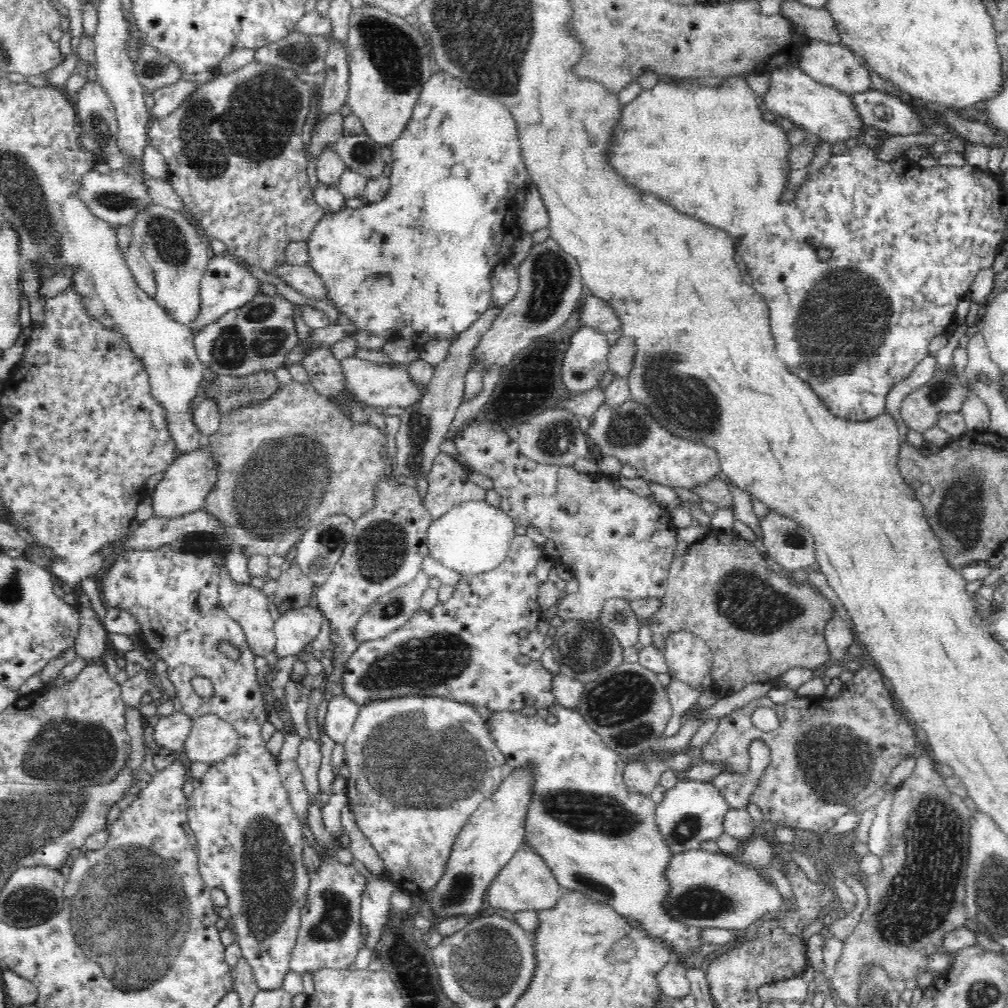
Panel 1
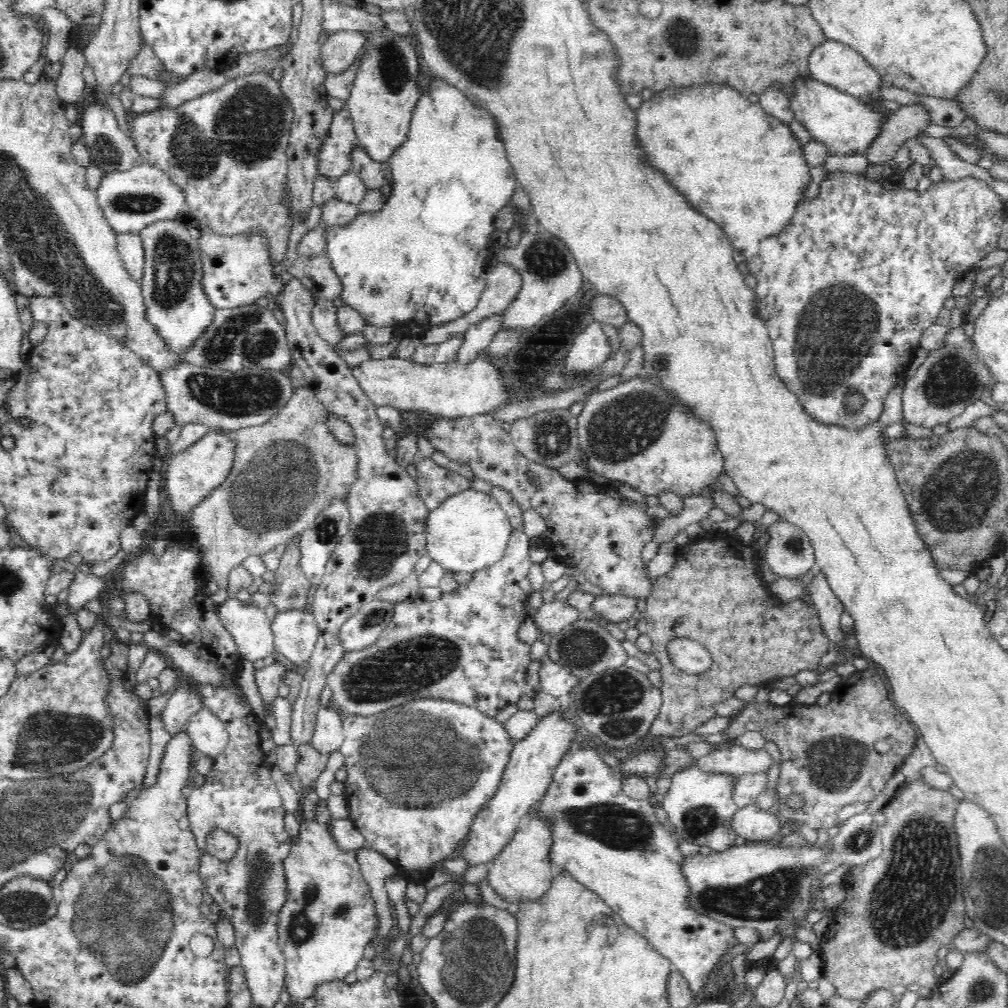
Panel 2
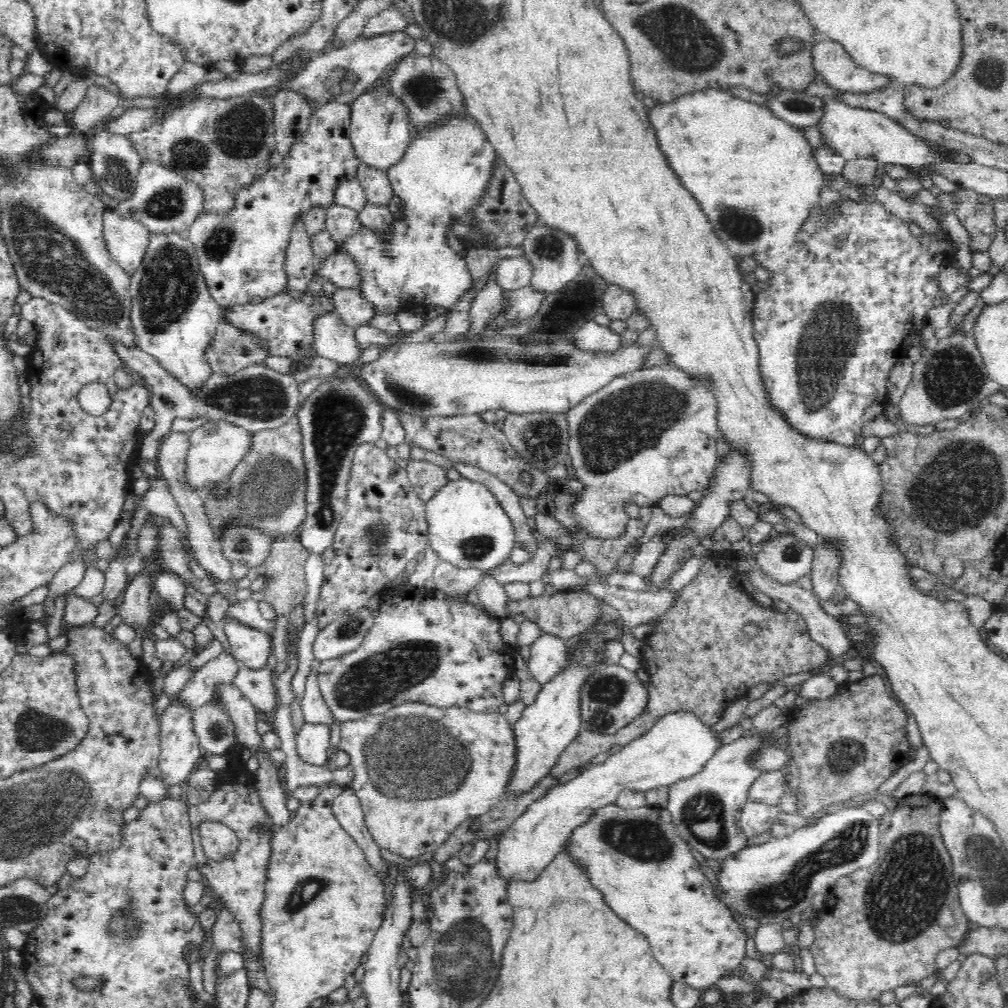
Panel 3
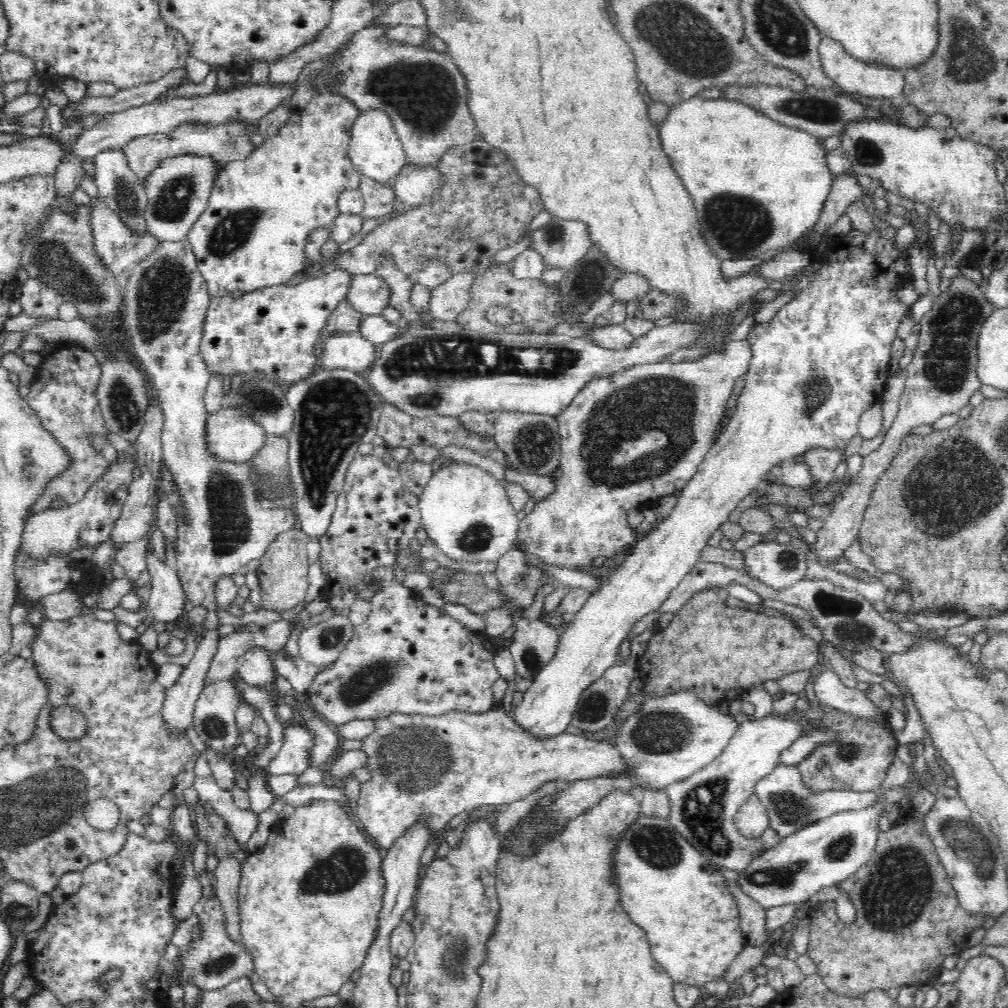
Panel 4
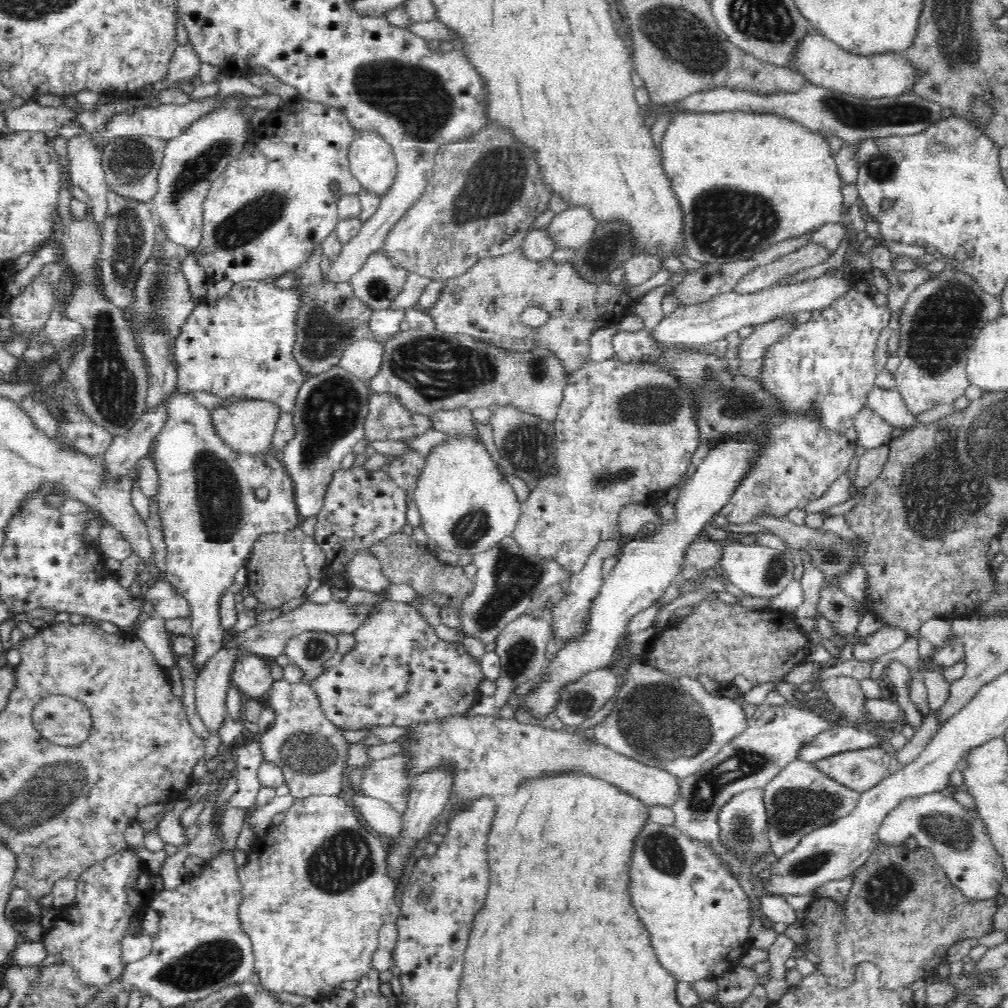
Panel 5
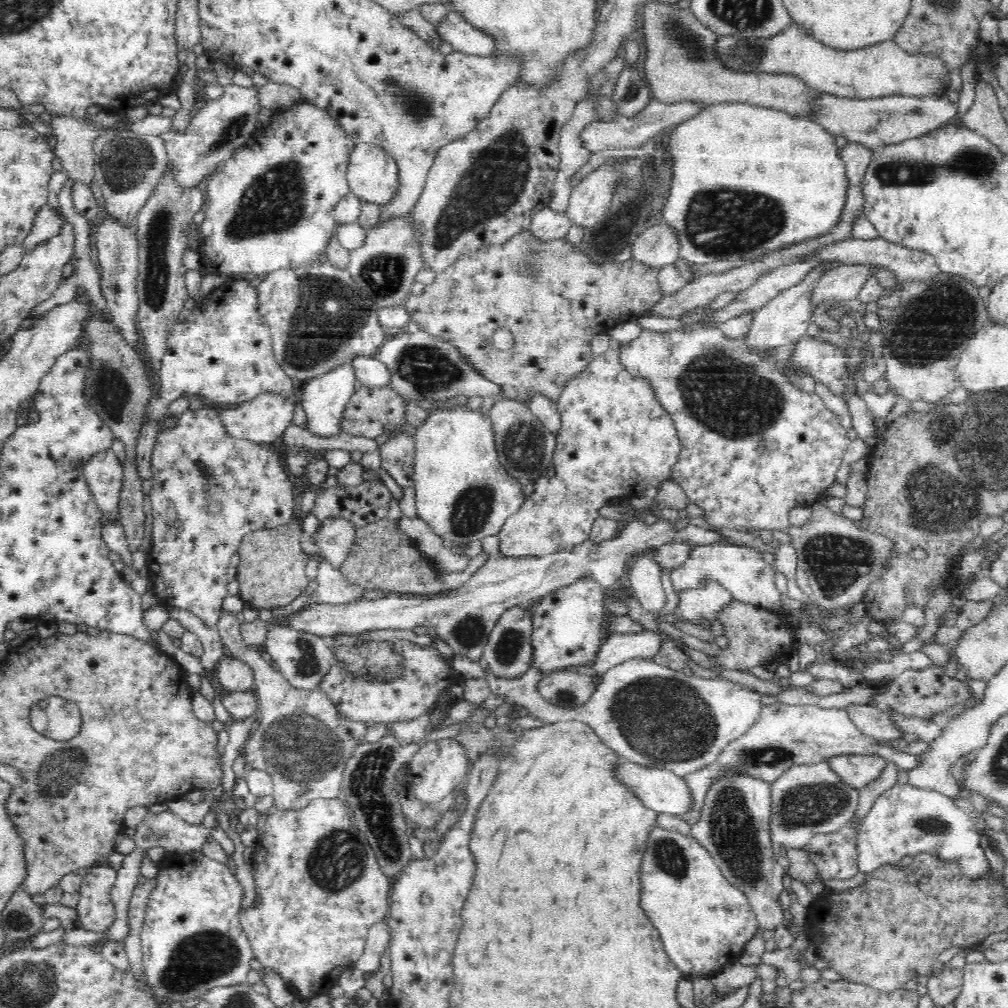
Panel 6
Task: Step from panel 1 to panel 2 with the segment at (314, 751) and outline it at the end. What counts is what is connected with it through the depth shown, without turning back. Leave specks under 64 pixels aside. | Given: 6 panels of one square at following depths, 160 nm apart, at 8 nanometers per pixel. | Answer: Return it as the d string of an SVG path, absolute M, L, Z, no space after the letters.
M291 276L286 286L283 286L281 300L283 304L284 324L286 339L291 352L294 364L304 373L304 379L310 388L315 392L318 400L328 411L338 413L342 419L350 421L354 427L356 437L356 478L347 490L347 505L349 508L348 530L336 543L332 556L325 564L321 583L312 594L310 610L313 611L317 620L318 638L314 650L309 658L308 667L302 671L302 682L298 690L298 698L294 702L292 710L291 739L294 746L310 744L316 714L321 710L320 692L326 686L326 676L330 674L336 662L344 654L345 650L337 641L338 627L361 606L366 606L373 600L379 590L402 582L406 576L417 568L420 558L426 556L427 538L426 525L429 509L423 503L417 489L417 482L408 474L407 468L399 466L398 462L388 454L388 448L382 439L383 426L376 414L376 405L368 398L368 395L361 389L359 382L355 379L351 368L340 358L337 350L327 345L327 342L320 339L317 331L311 322L311 310L315 305L315 296L300 282L298 277Z

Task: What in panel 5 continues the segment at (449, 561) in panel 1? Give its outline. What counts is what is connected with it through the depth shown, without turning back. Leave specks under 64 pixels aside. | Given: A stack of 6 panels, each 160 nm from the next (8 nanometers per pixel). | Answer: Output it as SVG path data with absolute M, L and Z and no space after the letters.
M446 433L444 442L430 448L430 452L423 459L424 468L420 470L411 498L418 507L421 527L436 546L460 555L469 553L473 556L491 549L500 539L511 536L521 513L521 504L481 440L474 435Z

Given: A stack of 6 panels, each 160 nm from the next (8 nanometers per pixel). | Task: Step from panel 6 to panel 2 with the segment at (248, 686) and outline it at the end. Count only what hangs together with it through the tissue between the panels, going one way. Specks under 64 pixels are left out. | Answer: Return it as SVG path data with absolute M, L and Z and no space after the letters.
M238 598L226 599L221 605L217 606L217 615L225 632L232 637L233 644L241 660L262 660L270 656L274 650L273 632L271 621L266 617L264 609L255 606L253 601L244 603Z

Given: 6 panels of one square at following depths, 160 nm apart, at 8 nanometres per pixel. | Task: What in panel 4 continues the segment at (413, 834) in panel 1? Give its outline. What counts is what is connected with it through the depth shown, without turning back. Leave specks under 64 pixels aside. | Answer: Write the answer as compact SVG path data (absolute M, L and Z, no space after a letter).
M501 709L477 714L451 711L438 717L392 715L375 723L376 731L362 741L361 750L367 756L365 766L370 769L372 780L361 785L356 815L375 844L384 849L418 818L427 818L432 832L441 833L456 815L485 805L509 805L554 780L567 783L630 776L628 763L610 742L568 732L541 738L525 730L511 714Z

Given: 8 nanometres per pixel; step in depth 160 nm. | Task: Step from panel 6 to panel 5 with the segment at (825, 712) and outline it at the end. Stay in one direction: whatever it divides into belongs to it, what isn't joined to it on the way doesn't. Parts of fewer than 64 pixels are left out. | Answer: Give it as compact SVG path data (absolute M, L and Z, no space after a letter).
M796 703L759 706L743 734L720 750L717 755L710 757L708 762L703 762L695 773L680 779L679 802L676 802L672 808L676 816L675 827L682 831L682 834L710 846L713 852L726 863L729 873L738 881L754 906L760 904L756 898L759 893L754 889L749 878L754 866L749 862L737 862L725 848L721 848L721 844L717 842L718 812L734 793L754 787L764 789L772 778L780 774L784 766L800 759L800 751L809 743L818 739L820 734L828 733L843 723L846 722L841 718L829 717L810 706Z

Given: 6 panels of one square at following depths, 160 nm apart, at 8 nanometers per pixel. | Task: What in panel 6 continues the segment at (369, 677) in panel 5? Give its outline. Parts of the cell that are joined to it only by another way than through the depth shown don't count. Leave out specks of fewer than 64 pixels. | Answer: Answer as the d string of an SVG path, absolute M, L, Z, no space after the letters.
M392 640L392 643L404 657L405 676L402 679L388 683L371 682L366 678L354 679L342 665L332 663L332 668L327 672L319 688L325 690L343 716L360 719L369 724L374 722L388 724L388 722L418 718L436 704L436 698L442 689L456 684L462 685L465 681L457 675L453 666L435 647L420 646L407 640Z

